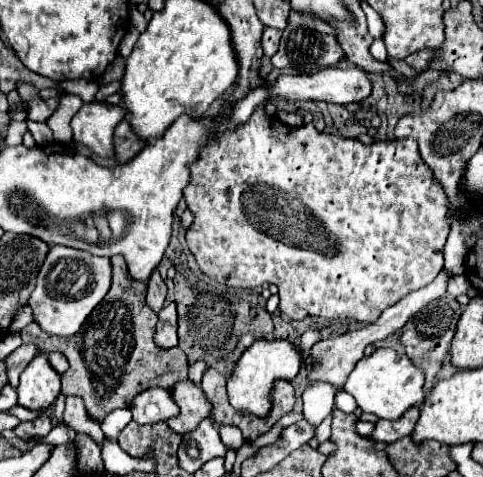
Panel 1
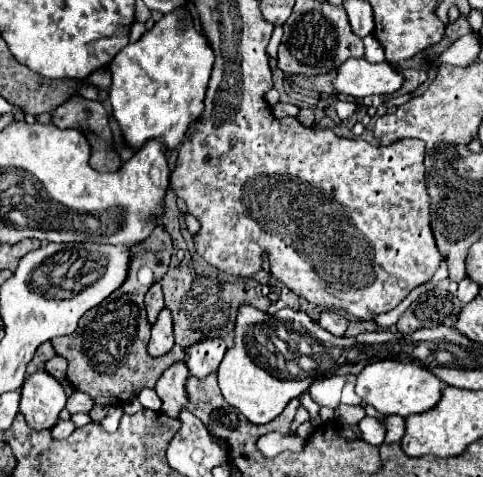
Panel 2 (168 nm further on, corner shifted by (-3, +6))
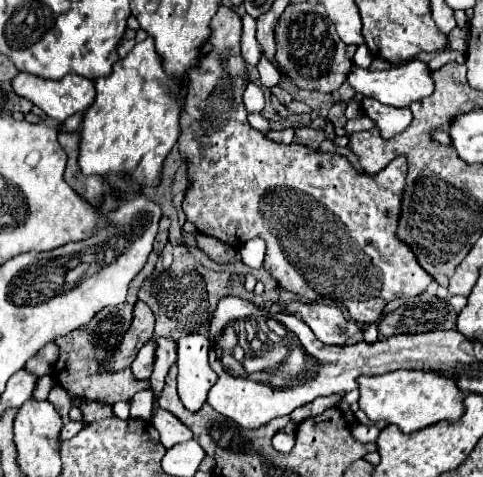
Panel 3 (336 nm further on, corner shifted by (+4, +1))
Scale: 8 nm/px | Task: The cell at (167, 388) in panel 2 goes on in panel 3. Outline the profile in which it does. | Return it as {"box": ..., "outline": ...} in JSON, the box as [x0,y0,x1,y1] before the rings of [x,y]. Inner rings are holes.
{"box":[150,337,176,393],"outline":[[[154,337],[154,343],[156,343],[156,353],[154,353],[154,371],[150,375],[150,385],[154,393],[160,393],[170,365],[176,363],[176,341],[170,337]]]}

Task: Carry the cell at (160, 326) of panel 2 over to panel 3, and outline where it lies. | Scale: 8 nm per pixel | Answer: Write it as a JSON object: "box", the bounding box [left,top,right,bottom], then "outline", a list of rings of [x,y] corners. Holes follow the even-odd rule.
{"box":[132,341,154,381],"outline":[[[148,341],[148,345],[144,345],[138,353],[138,357],[134,359],[132,363],[132,375],[134,379],[142,381],[142,379],[148,379],[150,373],[152,373],[152,361],[154,361],[154,341]]]}

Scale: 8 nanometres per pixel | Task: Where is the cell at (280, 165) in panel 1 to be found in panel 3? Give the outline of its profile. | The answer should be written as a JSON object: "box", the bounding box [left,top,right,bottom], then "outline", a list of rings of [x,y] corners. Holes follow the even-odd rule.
{"box":[178,5,432,323],"outline":[[[220,5],[218,13],[212,19],[212,37],[210,37],[212,51],[202,55],[200,61],[198,61],[198,67],[194,67],[190,71],[188,87],[186,87],[186,105],[184,105],[184,111],[180,113],[180,139],[178,139],[178,145],[180,145],[182,157],[188,163],[188,175],[190,175],[190,181],[192,181],[192,185],[190,185],[186,197],[184,197],[182,209],[184,209],[186,217],[188,217],[188,221],[192,221],[198,227],[200,233],[210,235],[214,239],[220,239],[220,241],[224,241],[224,243],[228,243],[232,247],[242,247],[246,241],[250,241],[254,237],[262,237],[266,241],[264,267],[266,267],[268,273],[272,273],[276,277],[276,281],[286,291],[292,291],[294,295],[304,297],[308,301],[328,299],[328,301],[342,303],[356,323],[374,323],[382,315],[386,303],[390,303],[394,299],[400,299],[400,297],[416,297],[416,295],[424,293],[426,287],[432,281],[432,277],[424,269],[420,269],[414,253],[402,241],[396,239],[396,225],[398,225],[398,217],[400,217],[400,191],[404,191],[404,181],[406,181],[406,161],[404,161],[404,157],[396,157],[396,161],[392,161],[386,169],[382,169],[376,175],[356,173],[352,169],[352,165],[340,155],[320,153],[320,151],[308,149],[304,145],[278,145],[278,143],[266,139],[266,135],[262,131],[252,129],[248,119],[246,119],[246,115],[248,115],[246,107],[242,103],[242,93],[244,93],[244,87],[248,83],[246,81],[248,75],[246,75],[246,63],[240,57],[240,35],[242,35],[242,19],[236,15],[234,9]]]}

